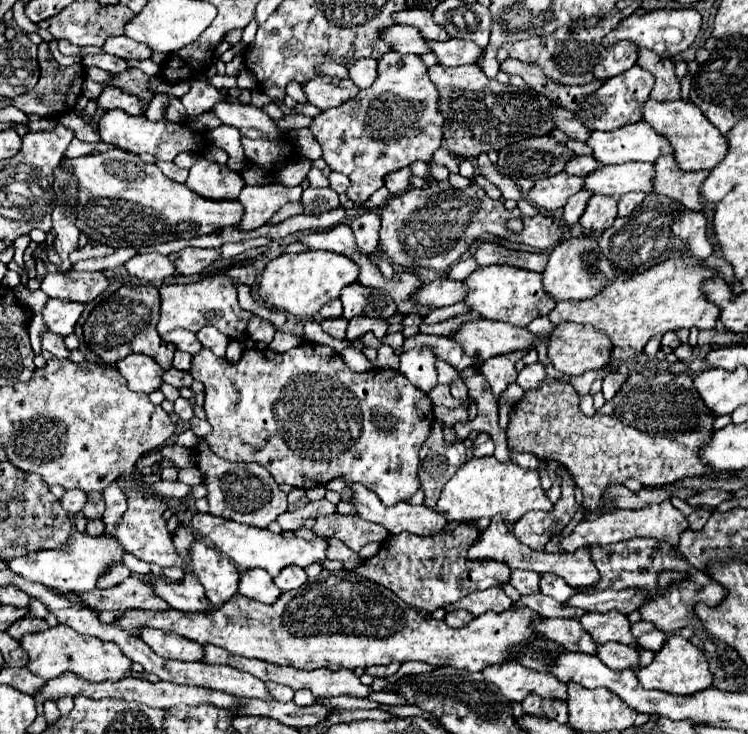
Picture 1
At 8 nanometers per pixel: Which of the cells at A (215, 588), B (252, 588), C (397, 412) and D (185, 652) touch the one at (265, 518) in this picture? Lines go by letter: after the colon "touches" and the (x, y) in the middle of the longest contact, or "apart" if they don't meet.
A: apart
B: apart
C: touches (241, 462)
D: apart

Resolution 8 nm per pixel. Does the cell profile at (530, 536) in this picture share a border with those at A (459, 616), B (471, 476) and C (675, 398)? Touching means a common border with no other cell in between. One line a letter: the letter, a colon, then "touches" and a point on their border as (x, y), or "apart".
A: apart
B: touches (531, 511)
C: touches (571, 476)

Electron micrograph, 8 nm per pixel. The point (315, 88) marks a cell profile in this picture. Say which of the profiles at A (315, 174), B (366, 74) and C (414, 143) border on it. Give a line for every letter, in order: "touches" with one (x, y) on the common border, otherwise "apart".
A: apart
B: touches (354, 82)
C: touches (342, 103)

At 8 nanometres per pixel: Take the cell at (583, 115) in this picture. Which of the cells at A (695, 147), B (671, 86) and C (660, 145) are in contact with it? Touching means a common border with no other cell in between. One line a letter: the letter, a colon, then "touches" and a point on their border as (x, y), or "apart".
A: touches (642, 108)
B: touches (651, 74)
C: touches (616, 128)

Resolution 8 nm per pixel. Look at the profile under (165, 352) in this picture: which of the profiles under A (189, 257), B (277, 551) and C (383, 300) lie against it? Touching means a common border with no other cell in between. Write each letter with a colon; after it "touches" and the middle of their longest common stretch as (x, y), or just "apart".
A: apart
B: apart
C: apart

